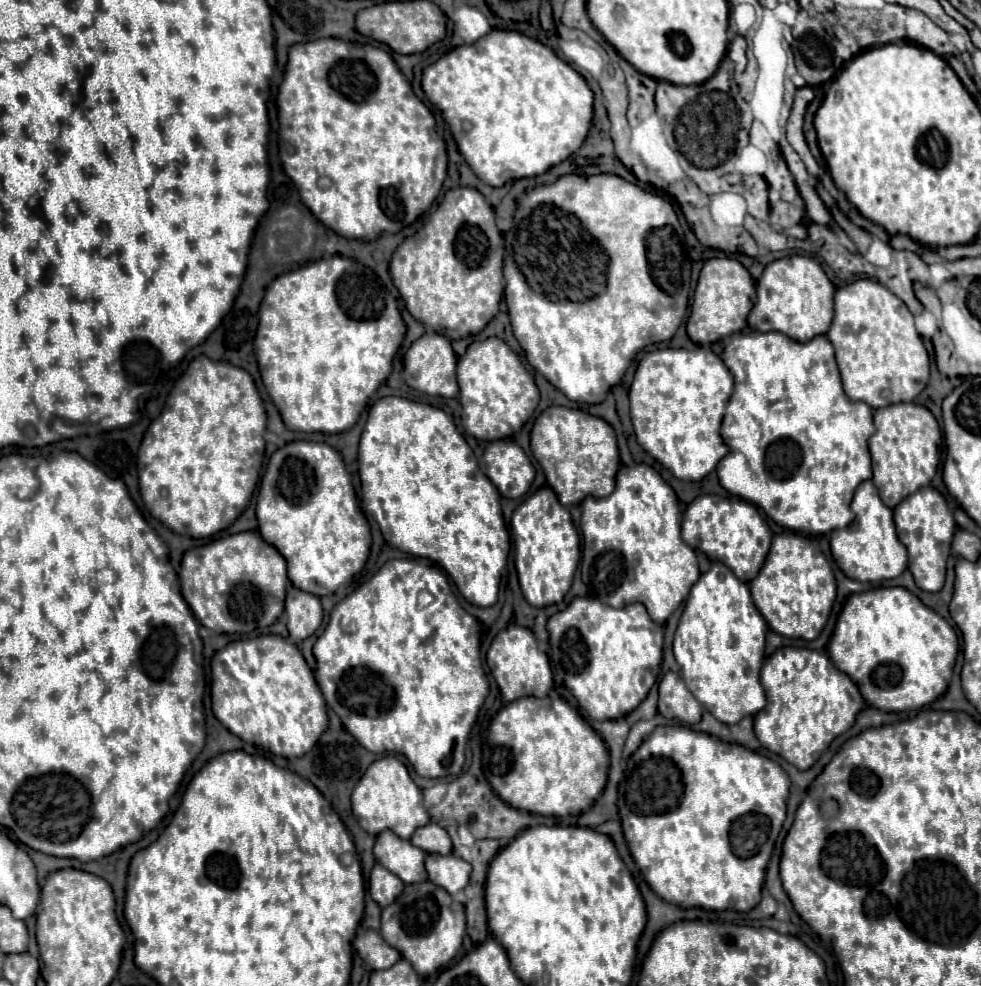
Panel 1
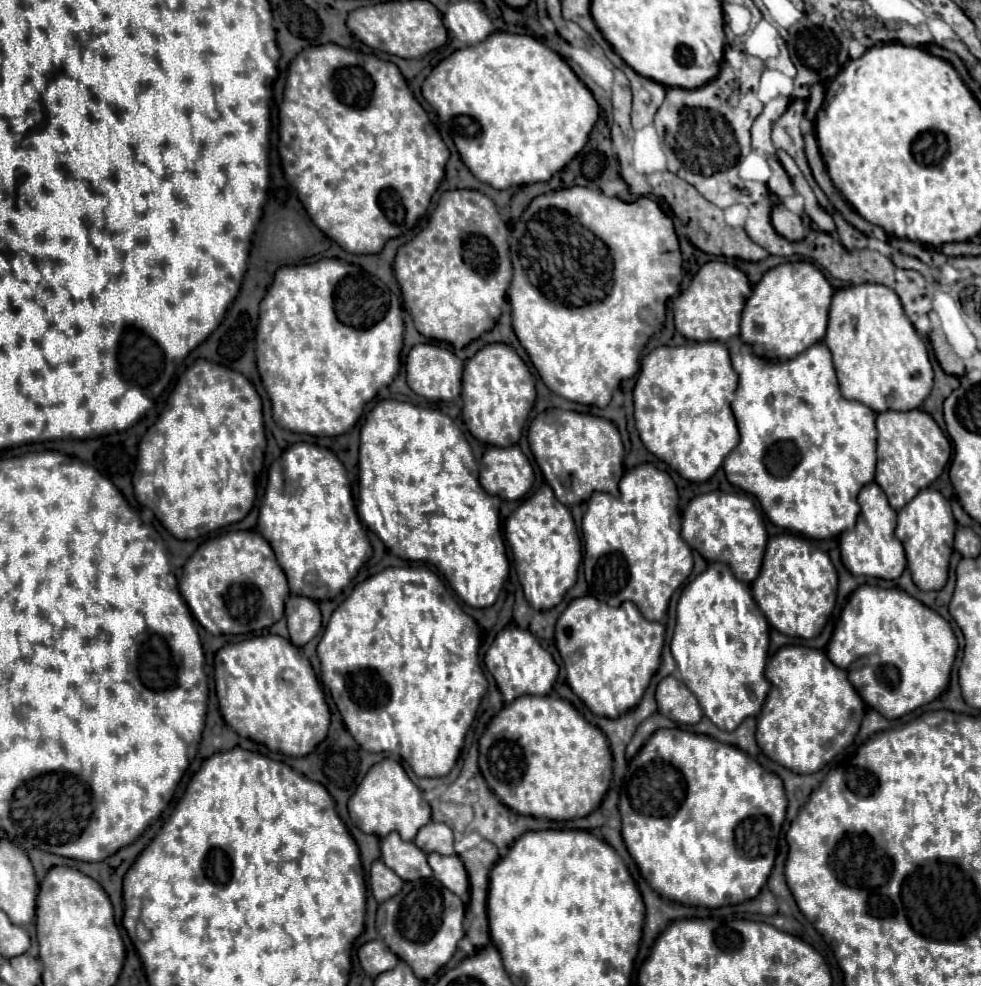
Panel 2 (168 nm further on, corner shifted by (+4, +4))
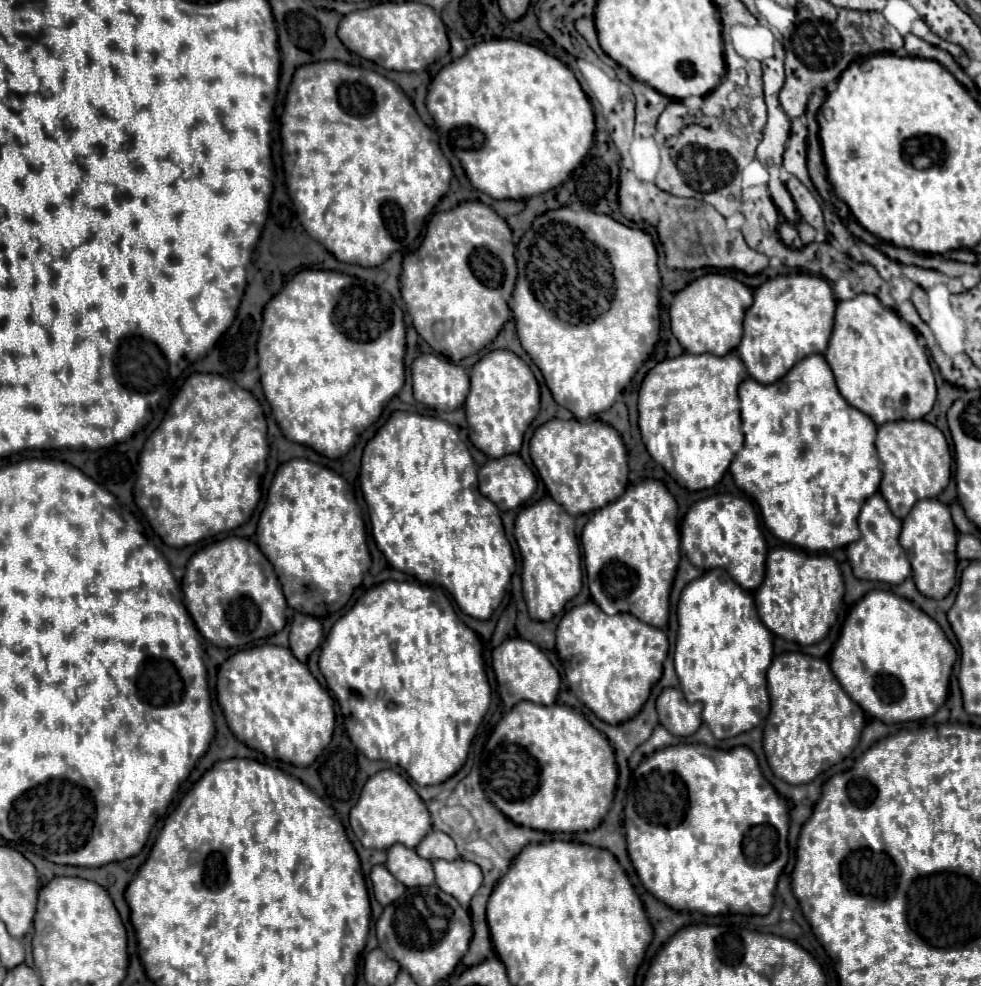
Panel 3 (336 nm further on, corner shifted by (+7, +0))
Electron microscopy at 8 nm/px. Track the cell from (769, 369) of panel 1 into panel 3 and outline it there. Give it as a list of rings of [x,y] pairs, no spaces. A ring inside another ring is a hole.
[[[813,354],[803,358],[783,380],[769,386],[747,378],[739,386],[739,400],[745,446],[729,470],[735,484],[757,502],[765,526],[783,542],[807,552],[837,550],[859,540],[857,518],[861,506],[879,490],[881,482],[875,450],[877,424],[841,398],[825,356]]]

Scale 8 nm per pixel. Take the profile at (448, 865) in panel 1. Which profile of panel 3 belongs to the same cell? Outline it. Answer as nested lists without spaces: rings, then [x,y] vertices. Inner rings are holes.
[[[457,858],[453,862],[449,860],[435,860],[433,862],[435,870],[435,884],[443,888],[443,892],[455,896],[463,908],[469,906],[473,894],[479,890],[483,882],[483,872],[475,862],[467,862],[463,858]]]

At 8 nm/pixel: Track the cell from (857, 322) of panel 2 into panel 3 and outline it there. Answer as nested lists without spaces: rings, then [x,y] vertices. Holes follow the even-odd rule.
[[[871,294],[837,302],[835,326],[825,358],[845,402],[867,414],[877,426],[895,420],[921,420],[935,404],[937,386],[917,332],[893,310],[883,308]]]

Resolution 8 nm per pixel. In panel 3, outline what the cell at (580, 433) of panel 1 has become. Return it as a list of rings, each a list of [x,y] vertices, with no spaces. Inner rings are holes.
[[[553,418],[535,430],[529,450],[551,498],[571,516],[599,510],[617,500],[627,488],[629,466],[625,444],[613,426],[600,420]]]

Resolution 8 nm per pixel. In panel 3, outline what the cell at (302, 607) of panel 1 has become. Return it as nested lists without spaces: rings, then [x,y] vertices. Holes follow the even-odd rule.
[[[295,614],[289,632],[289,650],[301,660],[307,662],[309,654],[319,646],[323,638],[323,626],[313,616]]]

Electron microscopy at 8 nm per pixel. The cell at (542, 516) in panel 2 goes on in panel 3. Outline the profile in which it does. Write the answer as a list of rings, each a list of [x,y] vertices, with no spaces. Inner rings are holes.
[[[551,496],[527,506],[515,520],[515,540],[523,562],[523,598],[529,616],[539,622],[551,620],[563,606],[575,598],[583,586],[581,552],[575,536],[575,520]]]

